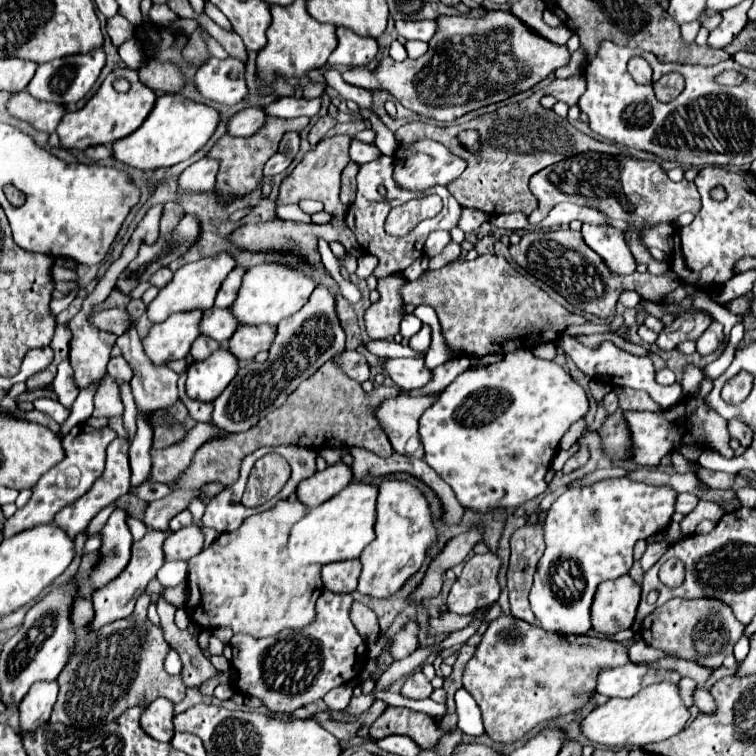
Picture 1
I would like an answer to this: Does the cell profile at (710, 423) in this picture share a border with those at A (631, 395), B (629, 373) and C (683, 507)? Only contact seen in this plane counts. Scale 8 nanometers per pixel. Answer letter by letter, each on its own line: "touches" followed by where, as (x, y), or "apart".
A: touches (644, 410)
B: touches (673, 405)
C: apart

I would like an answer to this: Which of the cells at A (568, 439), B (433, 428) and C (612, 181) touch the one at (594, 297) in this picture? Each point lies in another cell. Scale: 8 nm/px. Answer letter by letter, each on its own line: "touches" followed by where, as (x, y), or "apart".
A: apart
B: apart
C: touches (656, 274)

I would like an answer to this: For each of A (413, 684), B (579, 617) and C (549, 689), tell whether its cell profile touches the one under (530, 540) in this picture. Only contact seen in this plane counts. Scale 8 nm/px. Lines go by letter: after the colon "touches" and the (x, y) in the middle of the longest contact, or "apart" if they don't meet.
A: apart
B: touches (535, 570)
C: touches (523, 620)

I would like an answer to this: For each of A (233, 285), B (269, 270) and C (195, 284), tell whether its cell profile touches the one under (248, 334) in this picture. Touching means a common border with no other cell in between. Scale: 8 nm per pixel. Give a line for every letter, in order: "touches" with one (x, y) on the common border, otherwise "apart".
A: apart
B: touches (260, 324)
C: apart

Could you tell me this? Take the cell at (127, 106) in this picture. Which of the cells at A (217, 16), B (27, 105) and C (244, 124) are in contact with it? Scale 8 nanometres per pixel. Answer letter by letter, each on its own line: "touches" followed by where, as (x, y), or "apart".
A: apart
B: touches (61, 119)
C: apart

